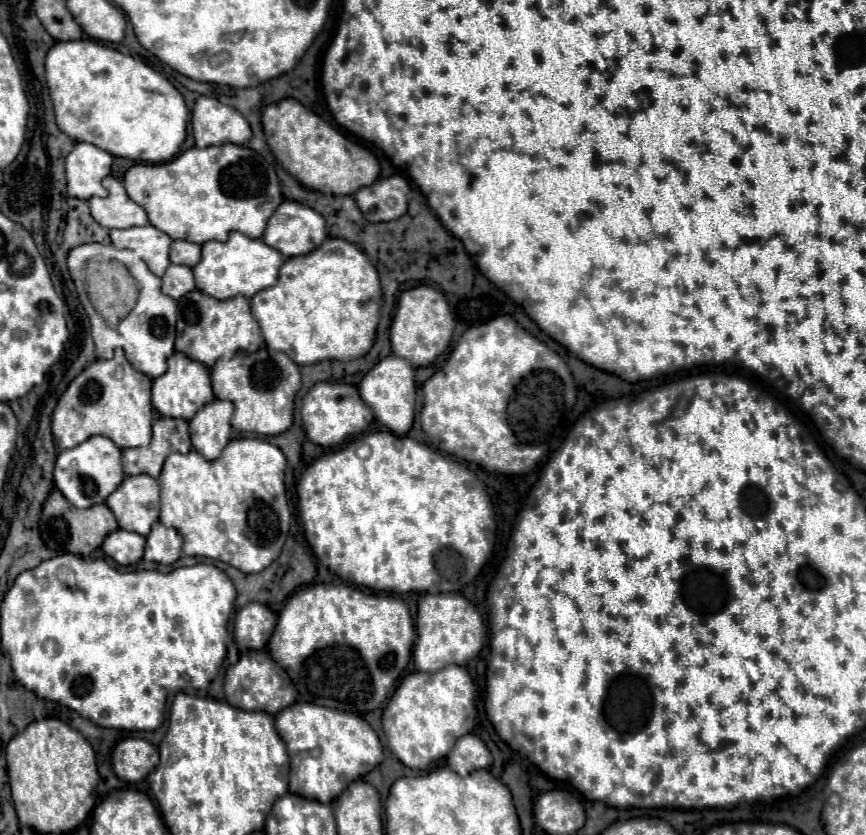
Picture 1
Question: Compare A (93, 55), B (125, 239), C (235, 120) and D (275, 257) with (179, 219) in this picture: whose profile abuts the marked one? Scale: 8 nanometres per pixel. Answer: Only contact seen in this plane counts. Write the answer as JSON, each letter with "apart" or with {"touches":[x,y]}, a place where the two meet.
{"A":{"touches":[158,162]},"B":{"touches":[161,230]},"C":{"touches":[220,144]},"D":{"touches":[229,233]}}

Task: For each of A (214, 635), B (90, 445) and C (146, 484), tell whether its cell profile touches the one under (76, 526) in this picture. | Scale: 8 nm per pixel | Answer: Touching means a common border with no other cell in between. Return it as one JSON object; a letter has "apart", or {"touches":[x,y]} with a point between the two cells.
{"A":{"touches":[76,553]},"B":{"touches":[72,503]},"C":{"touches":[112,513]}}

